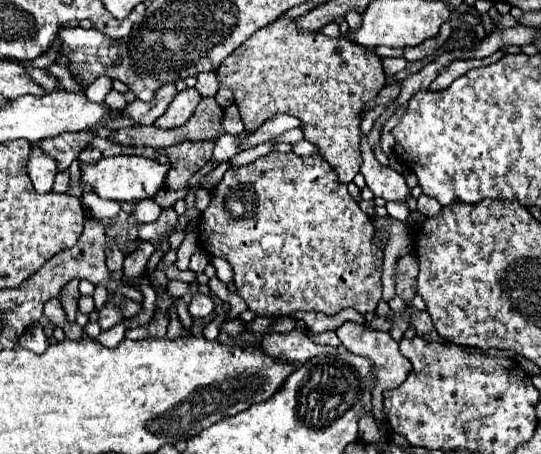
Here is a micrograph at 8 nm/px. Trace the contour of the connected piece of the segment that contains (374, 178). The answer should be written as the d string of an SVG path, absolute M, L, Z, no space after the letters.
M372 107L360 129L362 129L362 163L360 163L360 173L364 175L366 179L366 185L372 189L372 193L376 197L382 197L382 199L392 199L392 201L406 201L410 189L404 181L404 177L400 173L396 173L394 169L390 167L384 167L376 161L374 153L372 153L372 147L370 147L370 141L368 141L368 133L372 131L372 125L374 125L374 119L380 117L384 113L384 107Z

